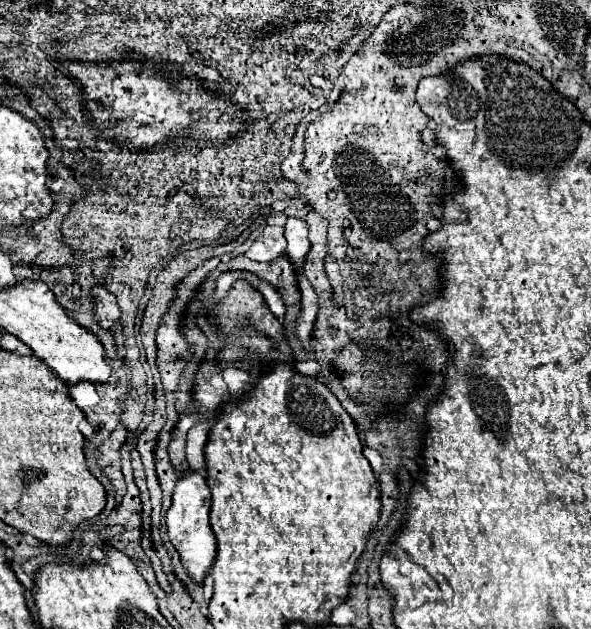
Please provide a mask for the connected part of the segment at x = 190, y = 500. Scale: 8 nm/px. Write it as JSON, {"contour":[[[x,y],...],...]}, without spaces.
{"contour":[[[186,469],[186,471],[180,471],[180,475],[182,477],[176,481],[176,487],[174,487],[172,505],[166,513],[168,537],[170,537],[170,543],[178,549],[190,577],[194,581],[204,581],[204,577],[208,575],[208,567],[214,563],[214,557],[216,557],[216,539],[208,523],[210,489],[206,479],[198,471]]]}

